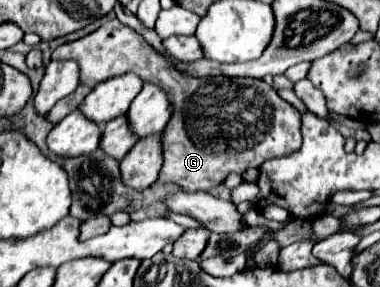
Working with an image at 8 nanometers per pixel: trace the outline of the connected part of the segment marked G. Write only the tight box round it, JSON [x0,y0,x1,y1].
[52,18,302,192]

